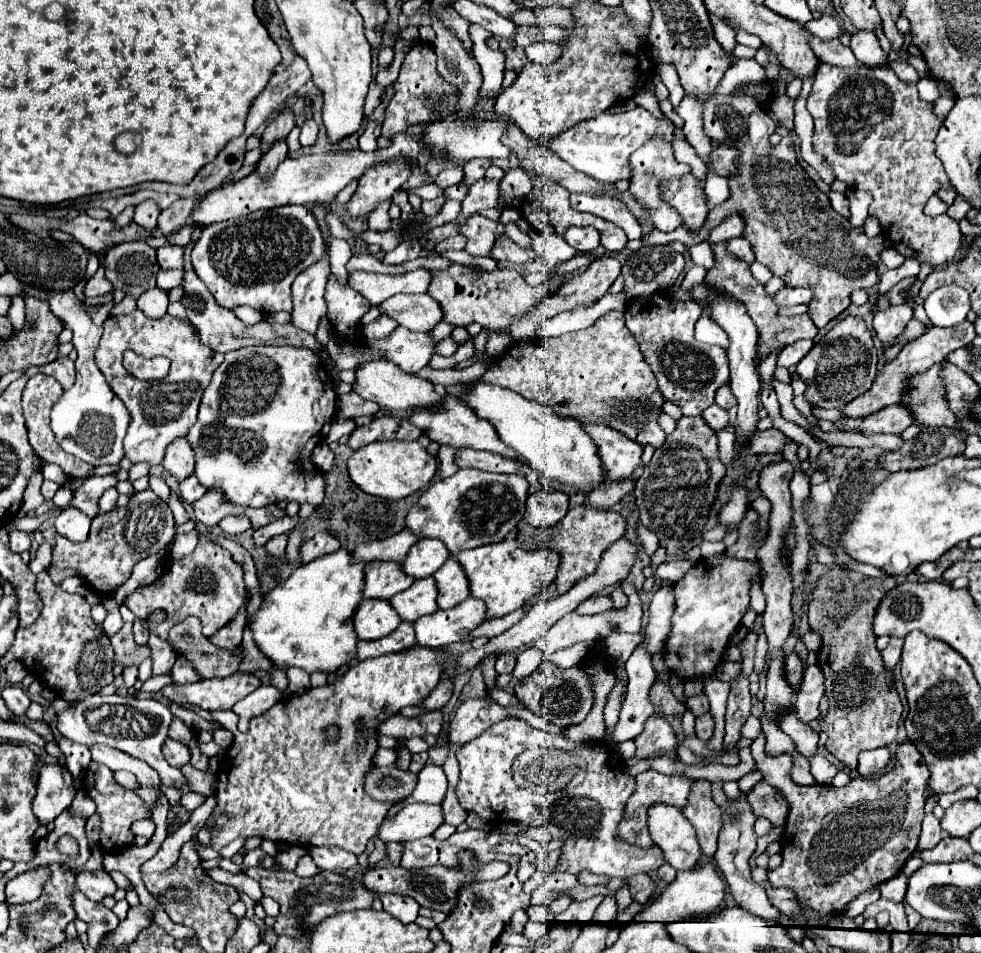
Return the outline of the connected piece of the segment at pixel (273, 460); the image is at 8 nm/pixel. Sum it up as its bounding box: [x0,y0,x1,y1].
[187,346,337,508]

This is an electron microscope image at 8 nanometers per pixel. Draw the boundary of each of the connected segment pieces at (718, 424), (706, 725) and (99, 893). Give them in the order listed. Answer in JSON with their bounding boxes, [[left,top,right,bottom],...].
[[701,404,729,430],[695,714,713,740],[77,870,117,902]]

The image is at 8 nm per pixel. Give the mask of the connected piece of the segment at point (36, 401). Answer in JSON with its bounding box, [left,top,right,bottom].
[23,374,94,478]

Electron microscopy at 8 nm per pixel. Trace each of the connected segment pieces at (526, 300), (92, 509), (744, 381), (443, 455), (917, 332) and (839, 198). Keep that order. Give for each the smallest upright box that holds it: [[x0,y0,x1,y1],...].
[[427,264,549,330],[68,474,115,518],[691,282,761,444],[439,448,459,478],[896,318,927,344],[829,192,849,218]]

